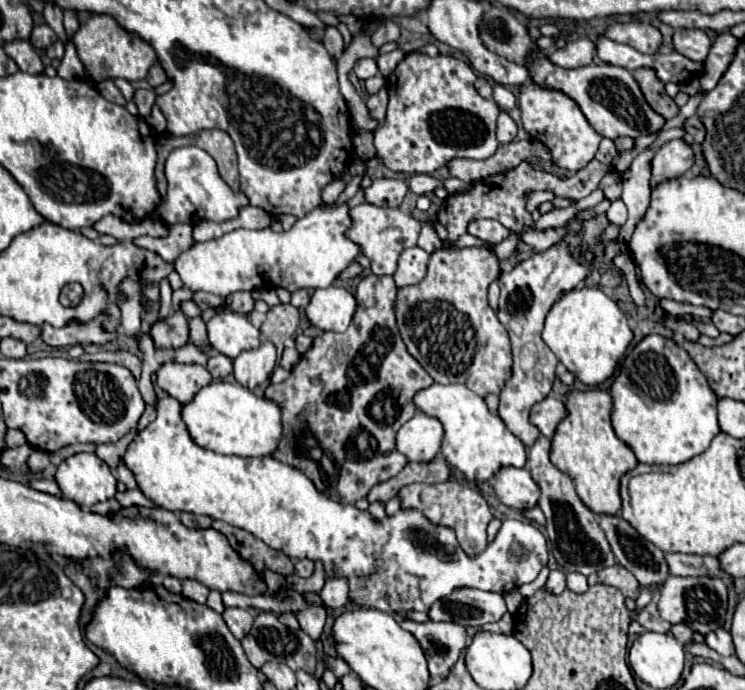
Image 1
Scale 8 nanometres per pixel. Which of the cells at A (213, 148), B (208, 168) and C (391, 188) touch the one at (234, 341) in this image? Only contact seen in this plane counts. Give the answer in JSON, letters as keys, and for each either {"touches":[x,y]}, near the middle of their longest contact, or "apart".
{"A":"apart","B":"apart","C":"apart"}

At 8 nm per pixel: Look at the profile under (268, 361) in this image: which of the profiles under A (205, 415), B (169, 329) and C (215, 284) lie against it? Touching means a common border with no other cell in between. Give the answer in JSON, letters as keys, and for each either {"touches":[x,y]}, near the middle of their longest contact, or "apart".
{"A":{"touches":[243,386]},"B":"apart","C":"apart"}

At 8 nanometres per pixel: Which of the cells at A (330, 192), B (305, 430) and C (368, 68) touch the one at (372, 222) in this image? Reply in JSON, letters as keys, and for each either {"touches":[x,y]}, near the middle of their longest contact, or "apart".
{"A":"apart","B":{"touches":[381,275]},"C":"apart"}

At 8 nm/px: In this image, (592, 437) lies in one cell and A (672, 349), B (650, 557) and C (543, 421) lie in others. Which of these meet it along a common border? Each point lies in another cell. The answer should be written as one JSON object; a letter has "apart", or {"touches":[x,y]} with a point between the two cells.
{"A":{"touches":[615,432]},"B":{"touches":[608,514]},"C":{"touches":[562,418]}}

